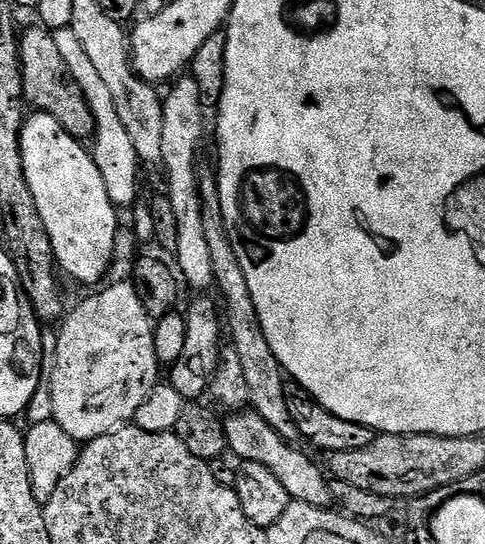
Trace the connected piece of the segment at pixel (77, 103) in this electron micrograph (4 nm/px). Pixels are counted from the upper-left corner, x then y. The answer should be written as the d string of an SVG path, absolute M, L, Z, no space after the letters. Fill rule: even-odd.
M35 24L32 30L23 30L19 44L19 55L23 61L23 96L28 107L38 113L51 114L69 136L80 140L95 137L95 117L81 92L81 88L68 72L65 59L57 48L57 40L52 31Z

